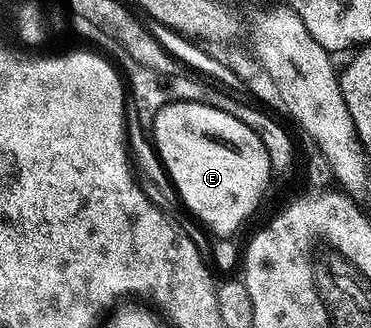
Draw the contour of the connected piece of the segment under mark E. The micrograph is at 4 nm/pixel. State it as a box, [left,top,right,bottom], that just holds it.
[155,101,273,239]

